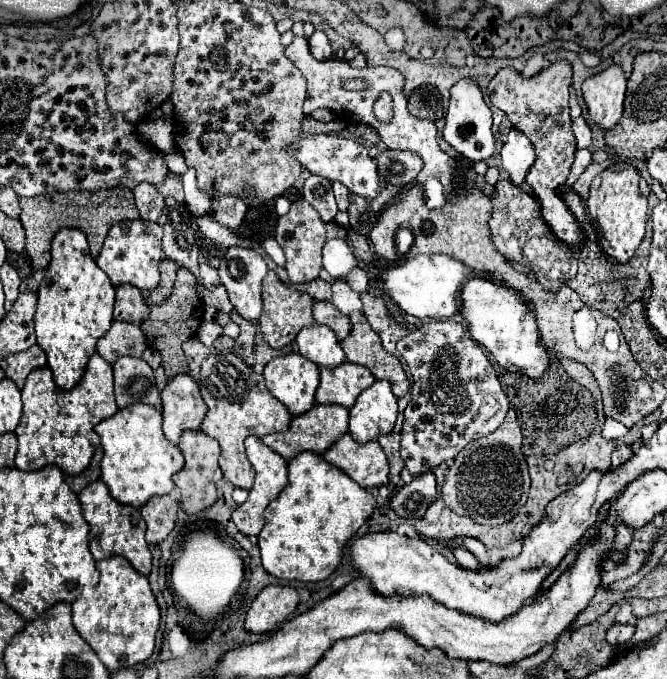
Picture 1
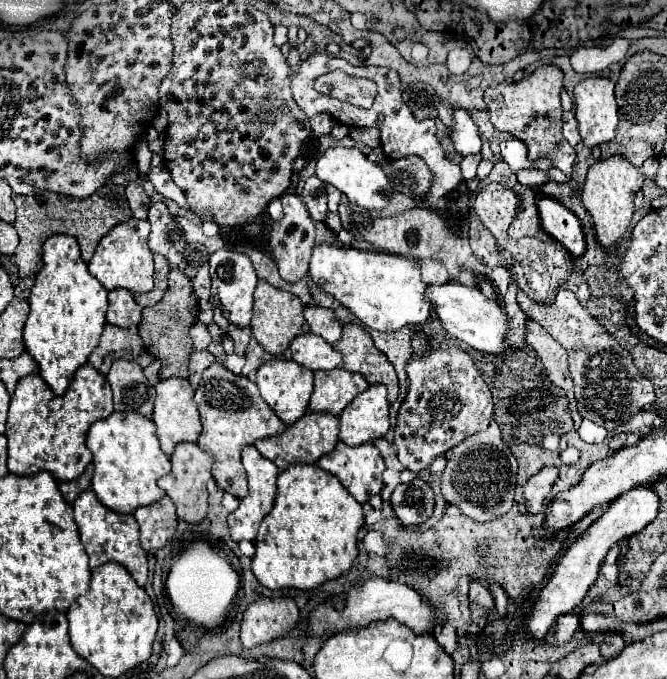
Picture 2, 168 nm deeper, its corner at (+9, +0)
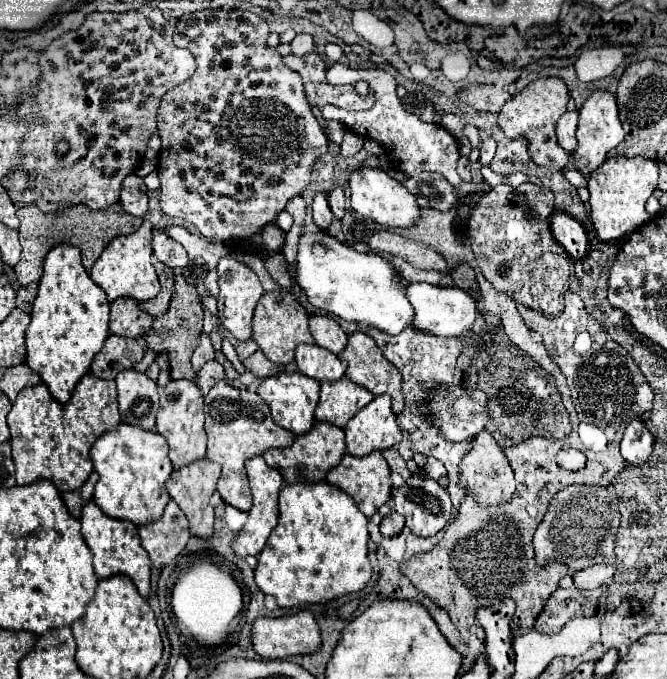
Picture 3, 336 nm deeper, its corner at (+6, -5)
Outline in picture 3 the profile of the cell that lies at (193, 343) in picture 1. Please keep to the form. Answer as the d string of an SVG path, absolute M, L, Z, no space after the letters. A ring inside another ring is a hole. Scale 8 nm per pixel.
M208 361L208 363L198 371L198 381L196 381L196 385L198 385L200 391L206 395L208 389L210 389L216 381L220 381L220 379L226 379L222 365L220 365L218 361Z

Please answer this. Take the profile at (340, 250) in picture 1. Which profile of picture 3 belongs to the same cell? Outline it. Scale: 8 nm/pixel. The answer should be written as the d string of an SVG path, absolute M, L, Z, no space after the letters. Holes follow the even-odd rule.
M326 231L304 233L298 247L296 283L314 307L346 321L366 323L388 335L398 335L412 325L414 309L406 297L400 273L378 253L358 253L330 237Z

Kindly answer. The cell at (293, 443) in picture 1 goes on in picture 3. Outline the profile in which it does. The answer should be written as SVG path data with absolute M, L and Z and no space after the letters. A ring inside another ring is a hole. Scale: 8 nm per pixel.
M316 421L312 429L304 435L298 435L290 447L268 449L262 457L270 467L282 473L286 483L296 483L296 481L324 481L328 469L336 467L338 461L344 457L344 453L346 453L344 431L332 423Z

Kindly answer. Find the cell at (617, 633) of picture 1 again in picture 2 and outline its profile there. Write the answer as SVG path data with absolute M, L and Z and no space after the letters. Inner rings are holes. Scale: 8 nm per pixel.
M611 634L611 636L607 636L607 638L603 640L603 644L601 644L601 654L603 654L605 658L613 658L613 656L617 656L617 654L623 650L623 646L625 646L623 638L621 638L619 634Z

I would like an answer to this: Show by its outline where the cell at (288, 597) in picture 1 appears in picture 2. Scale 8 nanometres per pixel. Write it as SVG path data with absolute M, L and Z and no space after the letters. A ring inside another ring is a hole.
M291 598L257 600L249 604L241 622L241 642L247 648L255 648L263 642L285 636L301 620L299 608Z

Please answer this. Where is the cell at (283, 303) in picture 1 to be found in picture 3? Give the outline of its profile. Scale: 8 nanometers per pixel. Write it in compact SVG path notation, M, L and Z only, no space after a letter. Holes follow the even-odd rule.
M290 291L264 293L256 305L252 329L254 341L264 351L264 355L276 365L288 365L294 359L294 349L300 343L314 343L314 337L308 331L308 313Z

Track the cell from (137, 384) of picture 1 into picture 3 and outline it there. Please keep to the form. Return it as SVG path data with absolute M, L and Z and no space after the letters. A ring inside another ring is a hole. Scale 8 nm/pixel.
M124 369L116 375L116 387L122 421L154 431L160 399L156 383L136 369Z

